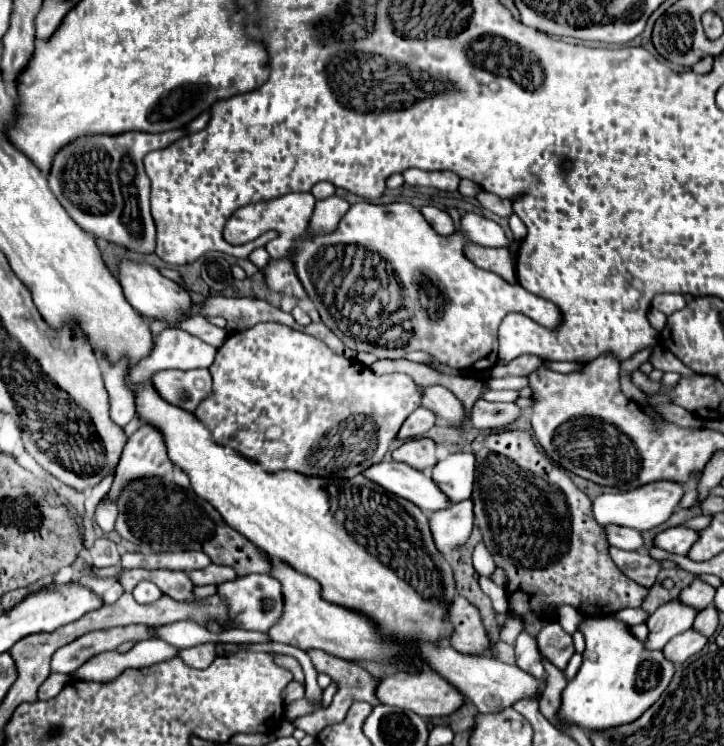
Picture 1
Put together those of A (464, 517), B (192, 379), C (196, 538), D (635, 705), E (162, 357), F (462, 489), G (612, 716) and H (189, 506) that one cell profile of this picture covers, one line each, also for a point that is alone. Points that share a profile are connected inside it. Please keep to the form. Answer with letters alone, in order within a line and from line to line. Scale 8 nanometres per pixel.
A
B
C H
D G
E
F

